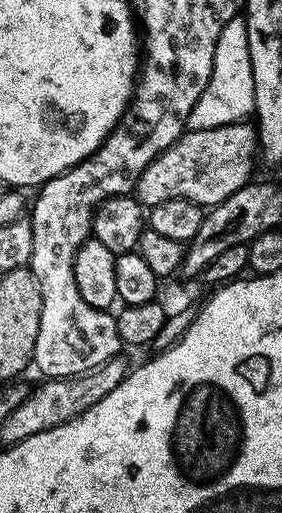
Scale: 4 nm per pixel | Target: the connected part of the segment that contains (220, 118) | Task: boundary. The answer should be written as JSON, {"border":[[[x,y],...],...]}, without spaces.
{"border":[[[238,16],[226,24],[223,32],[219,32],[211,80],[207,88],[203,88],[203,96],[199,96],[195,108],[189,113],[188,129],[219,128],[232,122],[244,122],[254,113],[254,100],[255,80],[249,51],[247,21],[244,17]]]}

